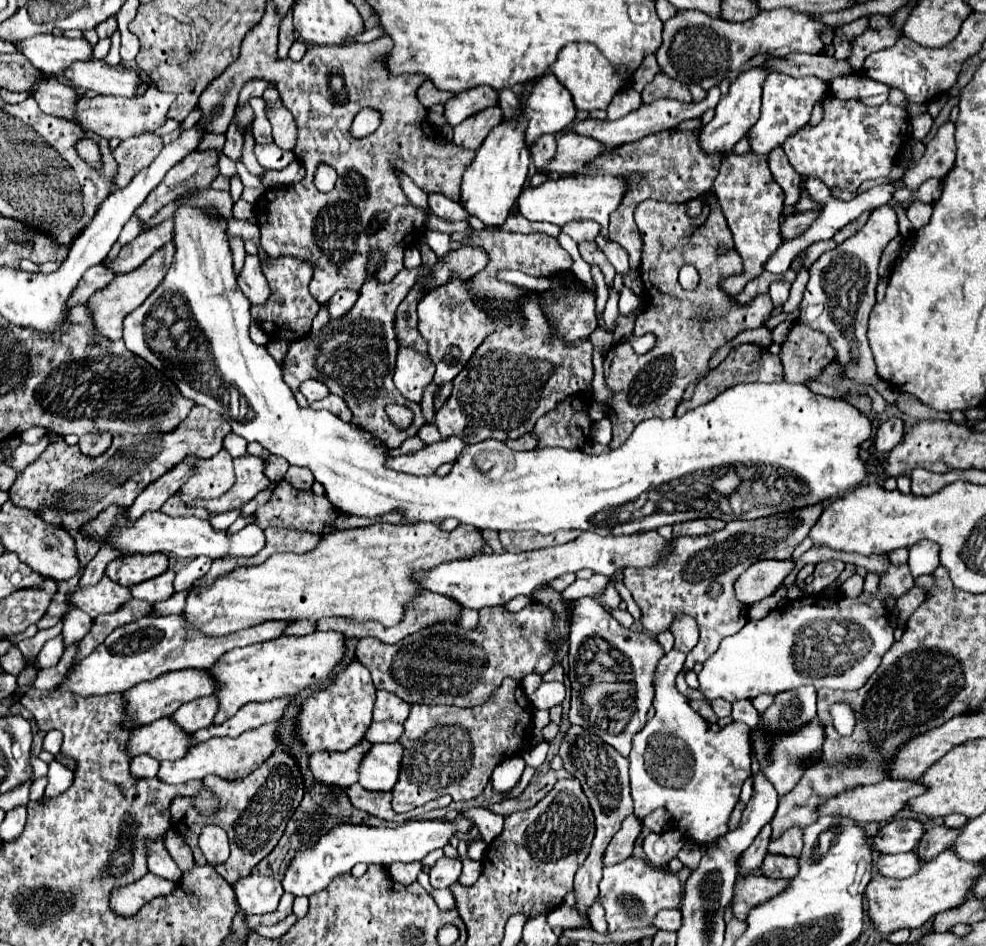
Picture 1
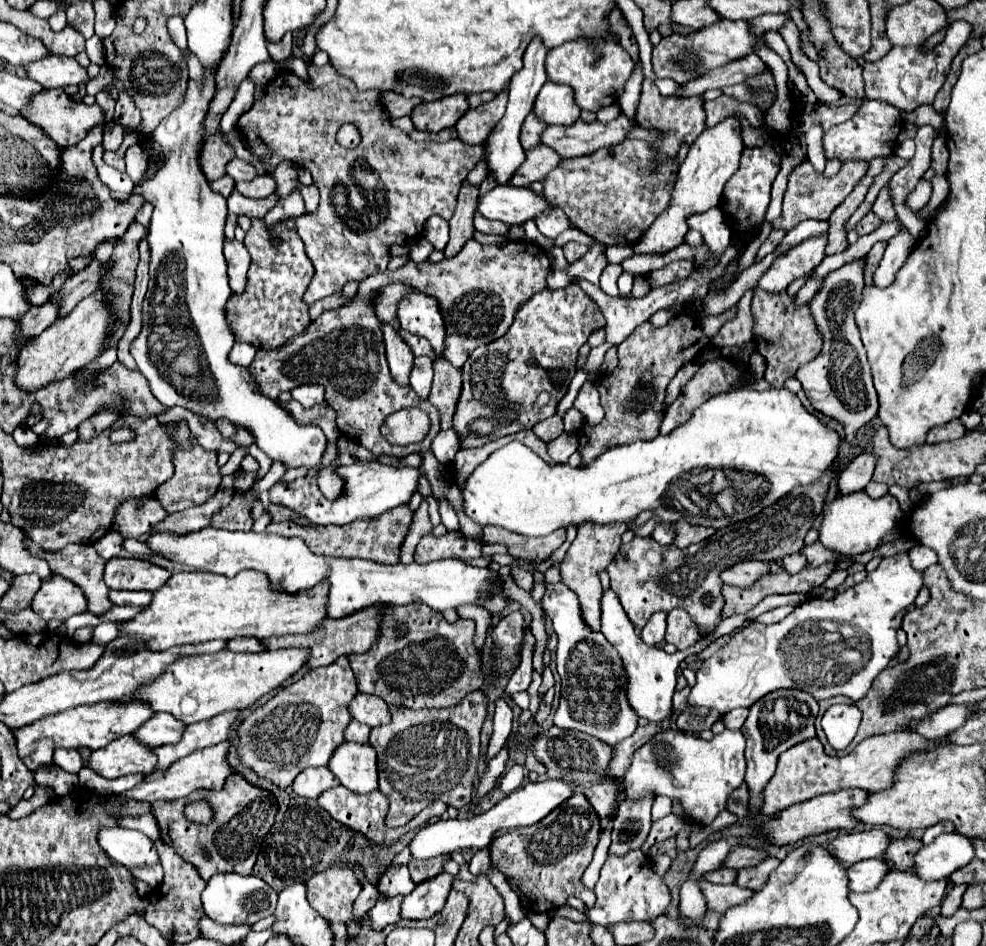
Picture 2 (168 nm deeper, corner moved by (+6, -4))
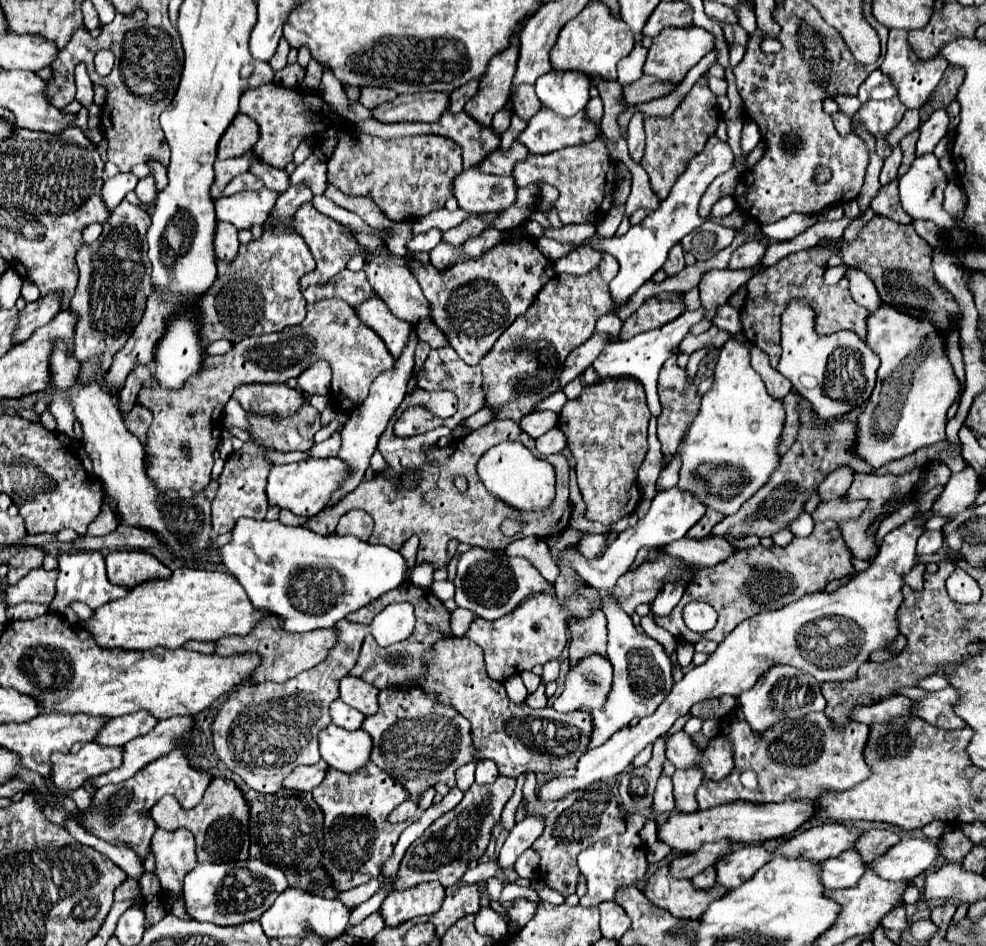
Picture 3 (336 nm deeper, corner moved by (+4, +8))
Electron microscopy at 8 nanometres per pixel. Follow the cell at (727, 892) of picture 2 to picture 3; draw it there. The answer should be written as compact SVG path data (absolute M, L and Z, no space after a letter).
M661 866L649 878L643 892L655 906L673 912L673 916L697 920L713 900L719 900L721 896L725 896L727 888L721 888L719 884L715 884L709 890L699 890L693 886L689 878L673 880L669 868Z

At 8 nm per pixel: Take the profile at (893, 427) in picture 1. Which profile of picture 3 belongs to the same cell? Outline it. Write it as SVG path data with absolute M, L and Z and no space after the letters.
M841 466L835 472L831 472L823 484L819 486L819 496L821 500L831 500L831 498L839 498L845 496L845 492L849 490L849 484L853 482L855 470L849 466Z

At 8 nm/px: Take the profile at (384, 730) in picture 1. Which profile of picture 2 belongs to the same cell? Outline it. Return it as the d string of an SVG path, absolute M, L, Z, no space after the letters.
M351 720L343 732L343 738L347 742L359 742L359 744L367 744L367 734L371 732L371 728L367 724L359 724L357 720Z

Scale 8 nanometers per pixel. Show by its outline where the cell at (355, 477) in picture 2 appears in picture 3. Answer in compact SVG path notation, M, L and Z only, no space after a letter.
M323 458L323 460L301 460L295 464L273 466L267 480L267 498L269 504L279 508L289 508L297 516L315 516L329 504L329 496L341 488L341 484L349 478L351 468L341 458Z

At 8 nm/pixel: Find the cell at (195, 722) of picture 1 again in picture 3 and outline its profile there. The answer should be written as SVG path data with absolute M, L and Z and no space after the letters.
M135 712L133 716L113 718L109 724L105 724L95 742L103 746L125 746L129 740L151 732L153 724L157 724L157 718L151 712Z

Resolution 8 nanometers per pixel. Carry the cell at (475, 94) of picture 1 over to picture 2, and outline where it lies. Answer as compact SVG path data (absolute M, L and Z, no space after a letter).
M463 94L447 96L447 100L417 104L417 108L413 108L411 112L411 120L417 130L427 130L427 132L437 134L443 128L451 128L467 110L469 106Z

